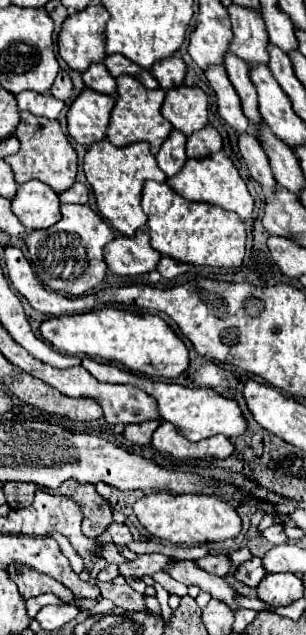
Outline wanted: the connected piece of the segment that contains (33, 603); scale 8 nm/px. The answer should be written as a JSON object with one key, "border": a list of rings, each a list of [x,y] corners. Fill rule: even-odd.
{"border":[[[51,593],[41,594],[26,600],[27,614],[31,619],[34,619],[37,612],[39,612],[44,606],[52,604],[59,605],[62,603],[64,602],[61,599]]]}

